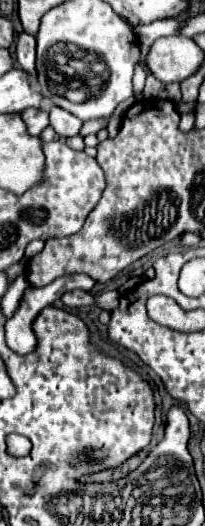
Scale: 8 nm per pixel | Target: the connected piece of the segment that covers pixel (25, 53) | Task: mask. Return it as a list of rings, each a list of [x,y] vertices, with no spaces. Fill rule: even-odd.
[[[22,32],[16,42],[16,60],[28,74],[36,74],[34,58],[36,58],[36,38],[32,34]]]

